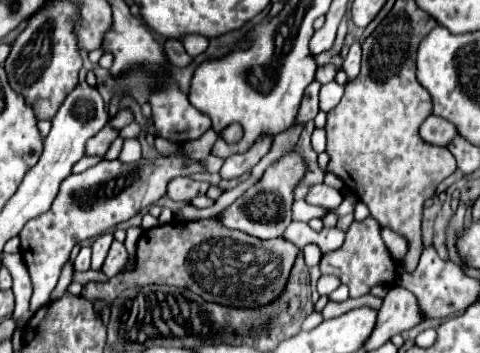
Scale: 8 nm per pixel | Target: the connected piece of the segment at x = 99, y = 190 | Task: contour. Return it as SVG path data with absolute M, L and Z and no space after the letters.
M168 156L158 160L138 160L132 164L124 164L120 160L102 160L100 164L80 172L70 174L58 190L48 212L32 218L24 230L20 232L24 262L30 270L30 278L34 284L34 294L30 300L30 310L50 302L50 292L54 290L62 266L66 264L72 248L80 240L88 240L92 236L100 236L106 230L112 230L120 222L130 220L134 214L152 206L160 196L166 194L166 184L174 176L190 176L194 172L202 172L204 166L196 160L182 156Z

